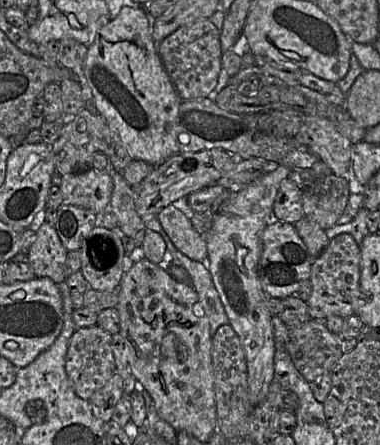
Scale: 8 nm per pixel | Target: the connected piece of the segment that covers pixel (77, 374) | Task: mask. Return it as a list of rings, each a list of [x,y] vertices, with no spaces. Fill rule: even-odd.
[[[98,325],[79,328],[73,333],[66,353],[66,373],[77,396],[90,400],[116,372],[111,348],[112,335]]]

